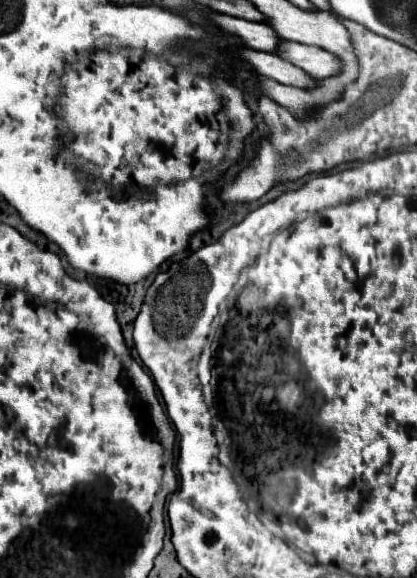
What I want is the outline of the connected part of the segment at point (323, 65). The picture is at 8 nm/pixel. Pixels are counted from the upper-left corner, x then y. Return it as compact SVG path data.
M280 40L276 54L292 62L294 66L302 68L304 72L308 72L312 78L328 78L340 72L338 58L330 56L326 50L316 48L316 46L306 46L292 40L286 40L286 42Z

